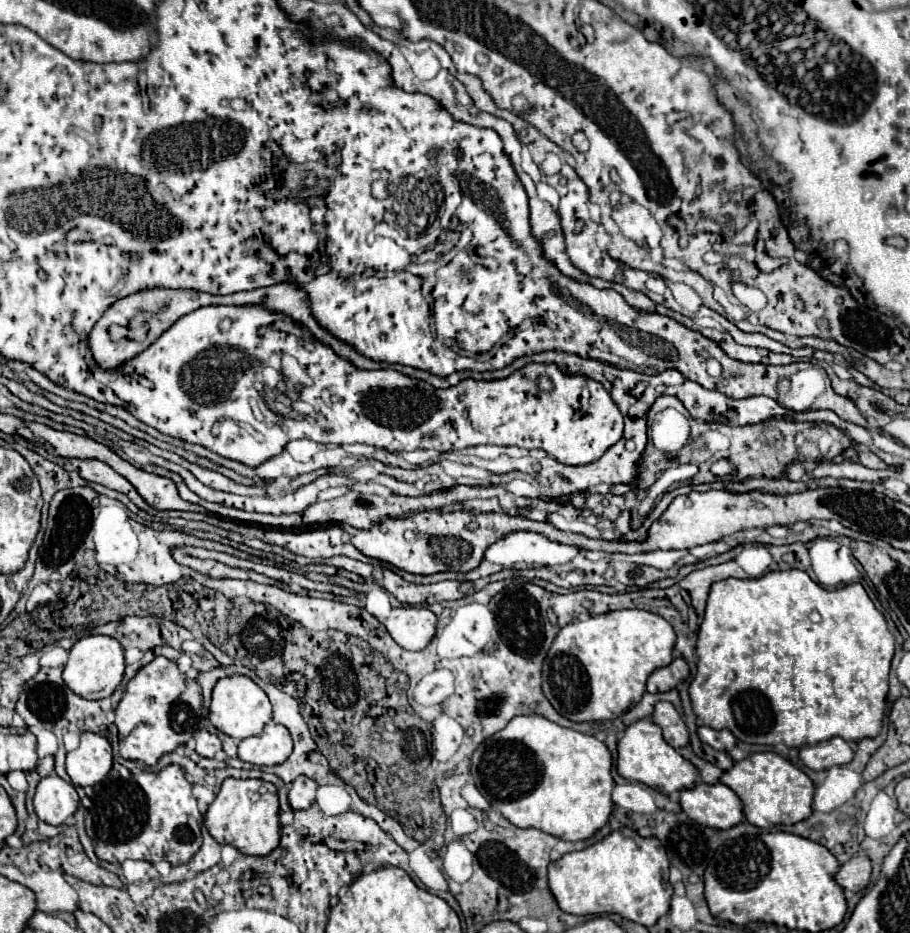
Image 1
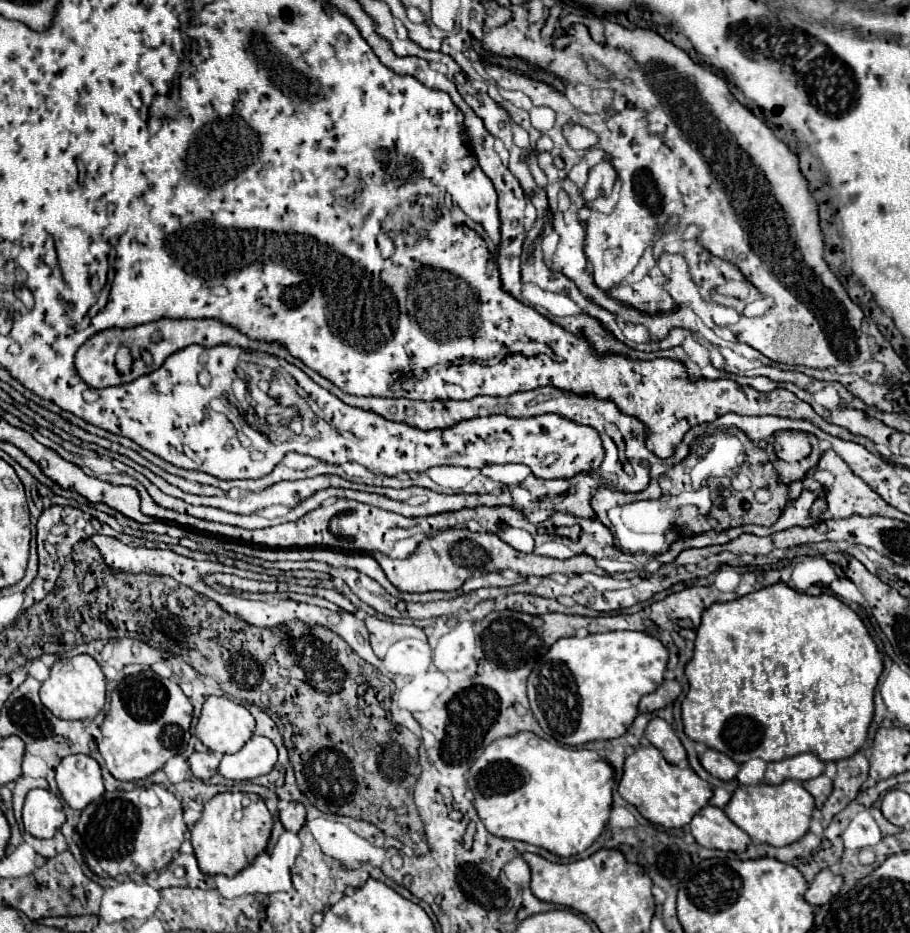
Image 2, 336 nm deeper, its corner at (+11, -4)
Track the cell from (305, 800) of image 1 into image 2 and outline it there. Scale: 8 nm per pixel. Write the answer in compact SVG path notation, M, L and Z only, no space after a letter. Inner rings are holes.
M281 802L279 820L285 826L285 830L299 832L305 824L305 806L301 802Z

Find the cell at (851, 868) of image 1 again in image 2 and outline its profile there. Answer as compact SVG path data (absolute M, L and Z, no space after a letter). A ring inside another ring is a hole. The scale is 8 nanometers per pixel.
M829 868L827 870L821 870L815 880L811 882L809 890L805 892L805 900L809 904L815 904L815 906L821 906L825 902L829 902L843 886L843 876L839 874L833 874Z

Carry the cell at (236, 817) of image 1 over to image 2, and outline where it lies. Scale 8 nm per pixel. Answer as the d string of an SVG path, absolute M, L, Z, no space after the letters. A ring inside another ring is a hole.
M225 792L213 796L205 808L203 816L191 830L191 844L199 862L199 868L205 874L225 874L233 876L249 866L255 856L259 856L271 836L273 818L265 802L257 794L245 792Z

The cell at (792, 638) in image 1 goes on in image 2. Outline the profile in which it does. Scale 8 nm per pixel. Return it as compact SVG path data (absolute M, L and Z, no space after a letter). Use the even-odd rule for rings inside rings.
M785 582L751 592L731 602L709 606L697 628L693 658L685 666L689 692L683 700L685 734L715 748L737 764L751 758L773 762L803 752L815 752L823 762L855 754L873 720L873 692L883 672L883 660L863 620L831 594L807 596Z

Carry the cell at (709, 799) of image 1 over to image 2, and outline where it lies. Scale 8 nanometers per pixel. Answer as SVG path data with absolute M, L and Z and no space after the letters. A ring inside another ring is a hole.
M717 806L701 808L689 822L689 828L697 844L705 848L739 852L745 850L751 842L751 838L739 826L735 826Z

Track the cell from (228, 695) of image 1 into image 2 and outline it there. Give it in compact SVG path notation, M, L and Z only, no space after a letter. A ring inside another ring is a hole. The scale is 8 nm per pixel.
M209 696L195 734L211 752L235 754L253 736L253 730L255 718L243 704L227 696Z

